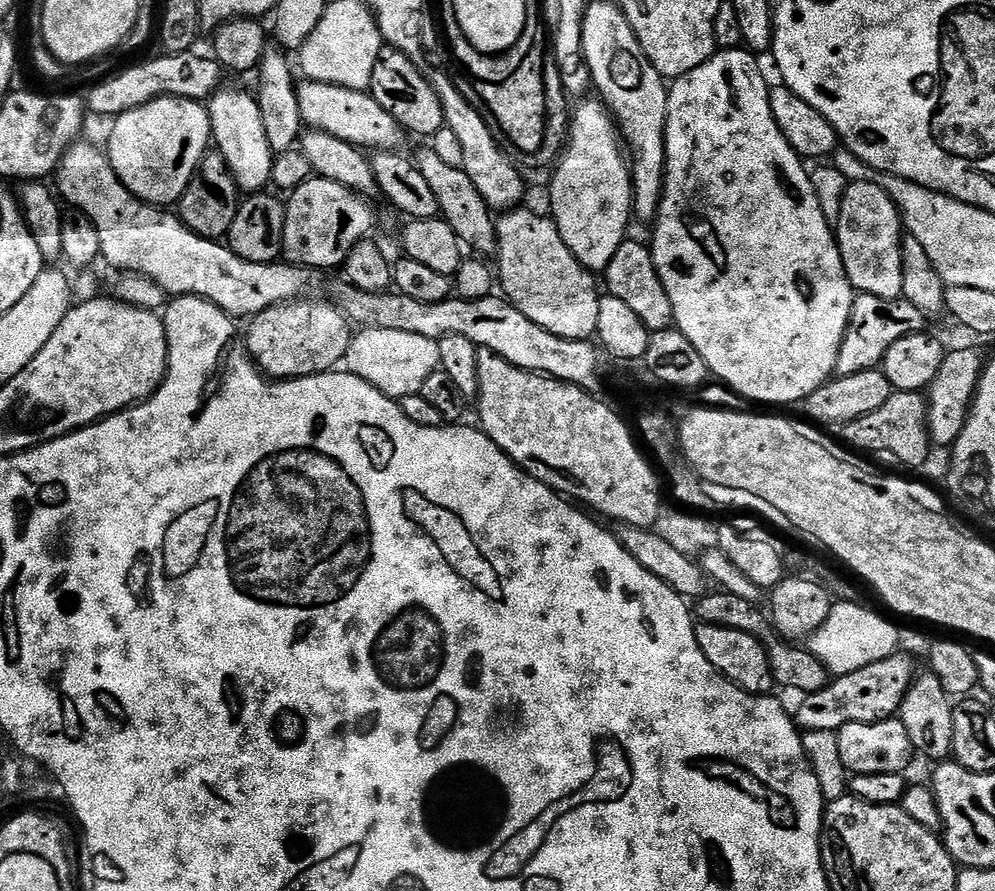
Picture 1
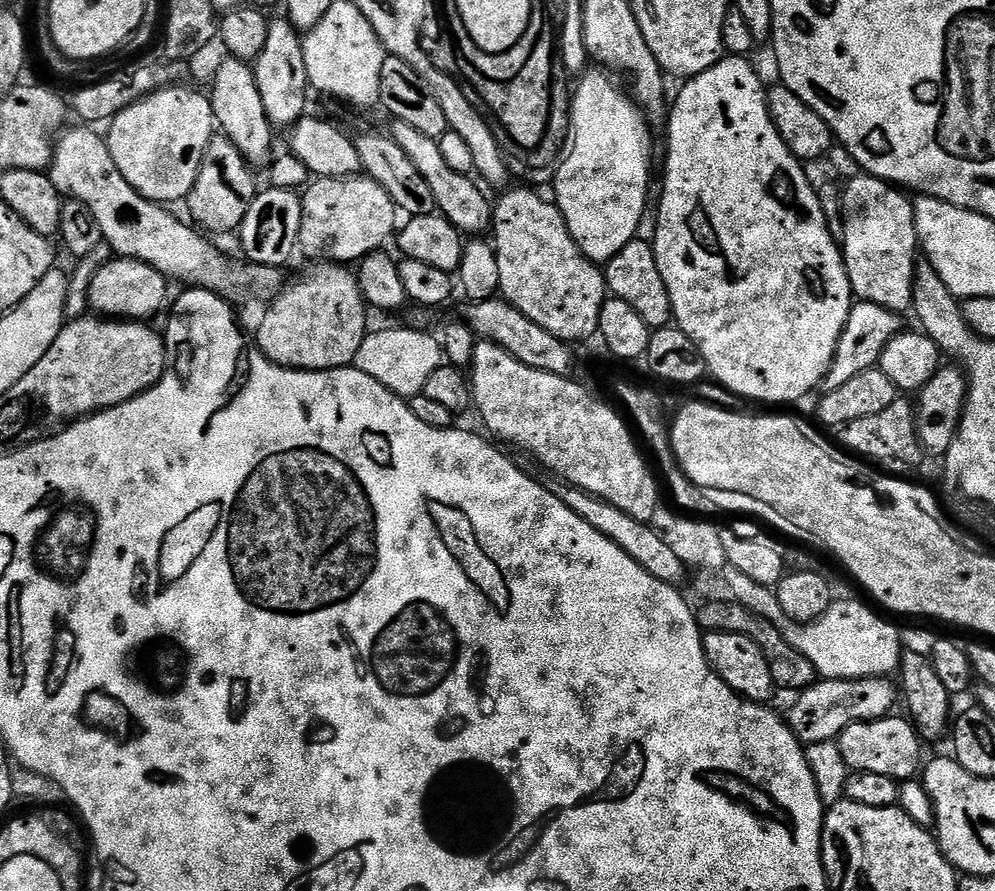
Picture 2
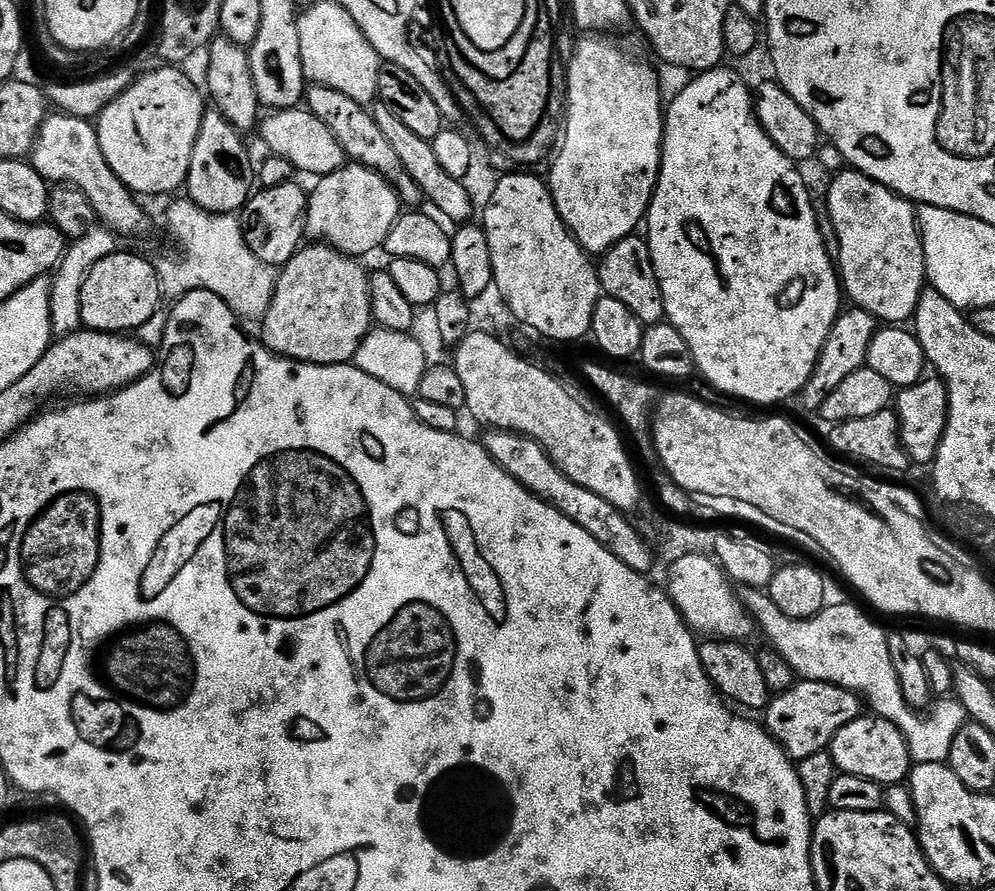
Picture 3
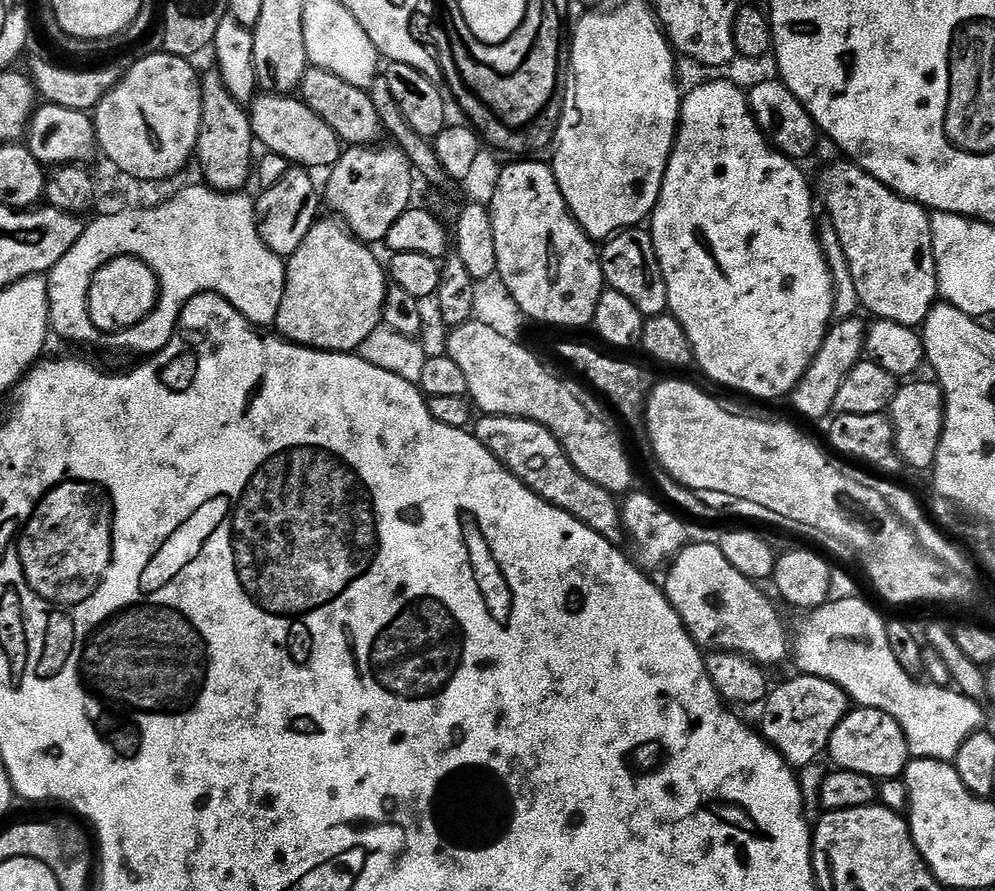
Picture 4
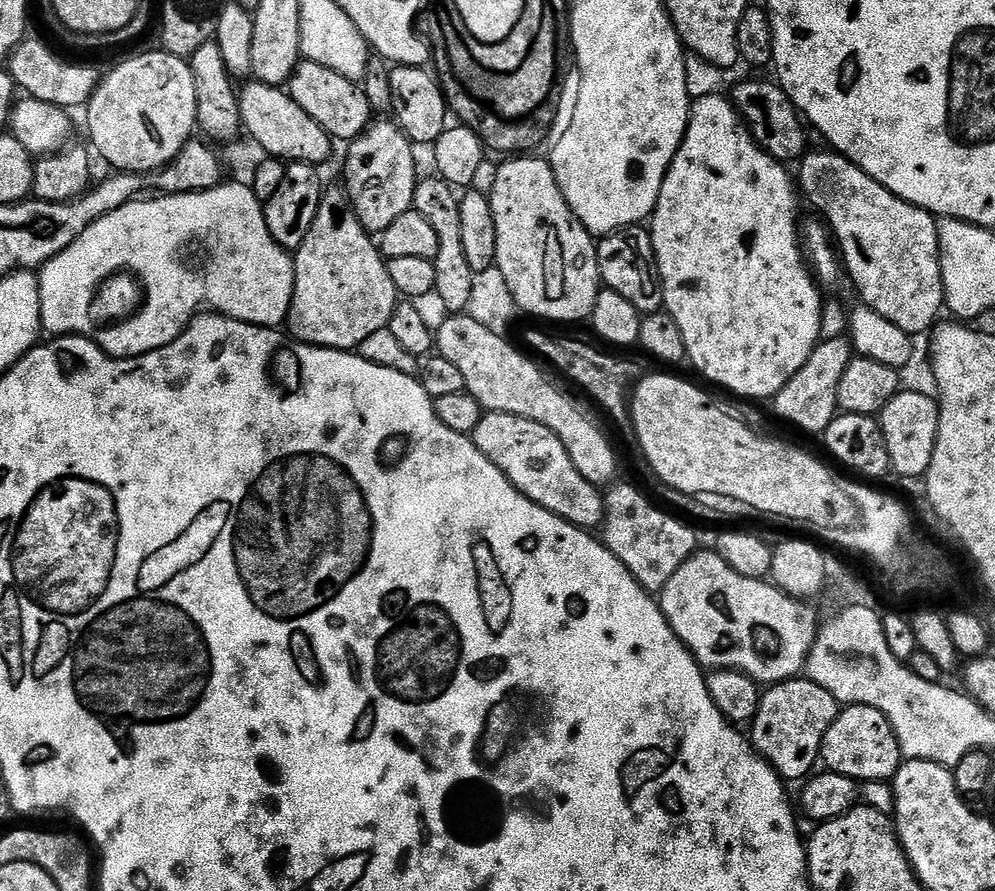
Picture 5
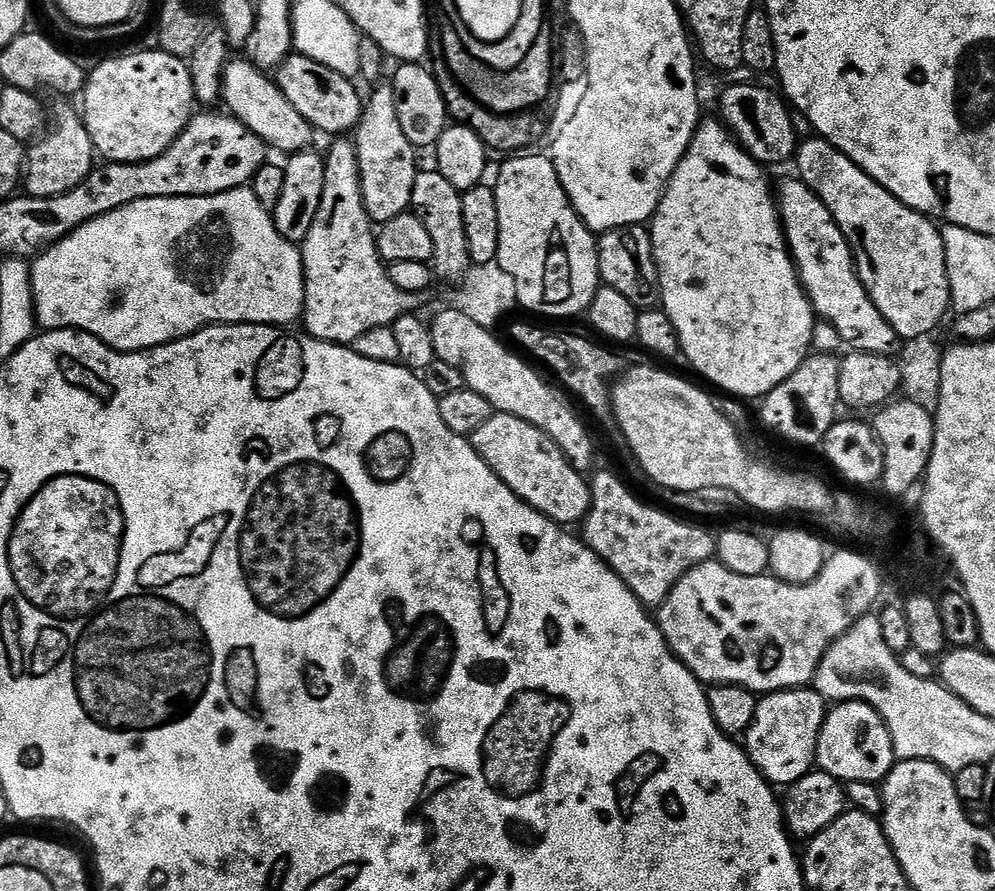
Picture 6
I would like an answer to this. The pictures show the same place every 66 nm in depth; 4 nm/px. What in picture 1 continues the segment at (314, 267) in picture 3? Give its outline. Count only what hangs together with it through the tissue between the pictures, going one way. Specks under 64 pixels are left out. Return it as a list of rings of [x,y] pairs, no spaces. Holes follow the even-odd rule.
[[[323,298],[294,300],[251,317],[246,347],[256,367],[273,380],[297,380],[331,372],[348,355],[353,325],[335,304]]]

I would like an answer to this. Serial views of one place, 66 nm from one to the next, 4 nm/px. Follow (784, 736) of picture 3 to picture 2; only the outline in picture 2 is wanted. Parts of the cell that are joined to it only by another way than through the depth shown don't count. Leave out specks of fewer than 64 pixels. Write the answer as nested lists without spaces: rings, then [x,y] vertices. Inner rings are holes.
[[[868,676],[864,680],[820,678],[795,698],[797,700],[788,708],[788,716],[786,712],[786,723],[801,745],[807,746],[823,740],[835,741],[852,724],[861,720],[881,720],[889,715],[895,709],[892,707],[898,704],[898,688],[891,679],[878,676]]]

